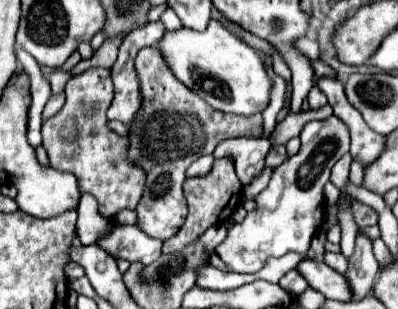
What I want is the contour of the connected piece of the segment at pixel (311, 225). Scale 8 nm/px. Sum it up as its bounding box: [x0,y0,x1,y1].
[215,115,349,273]

